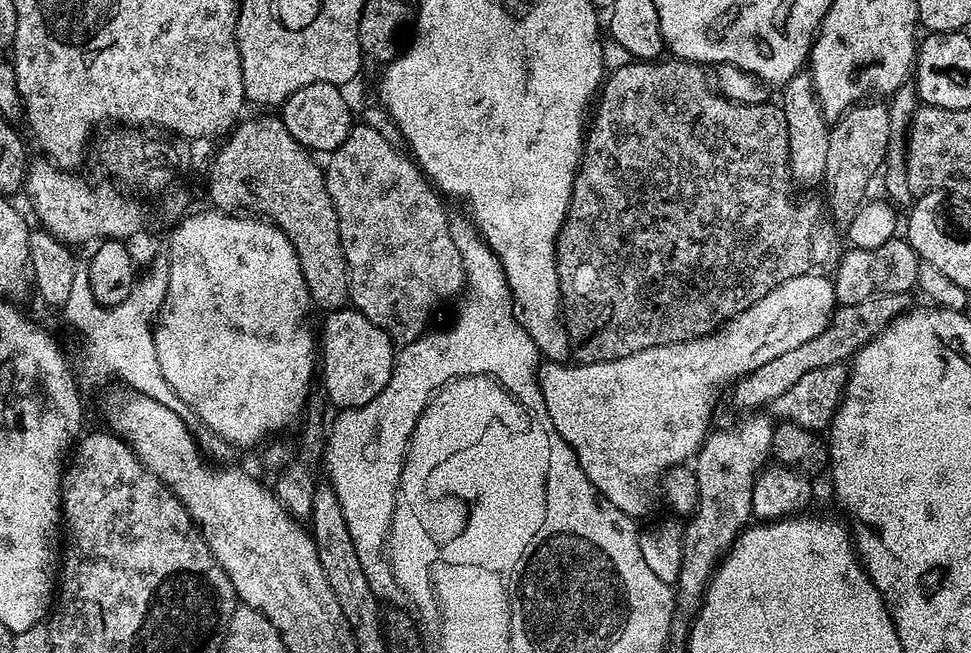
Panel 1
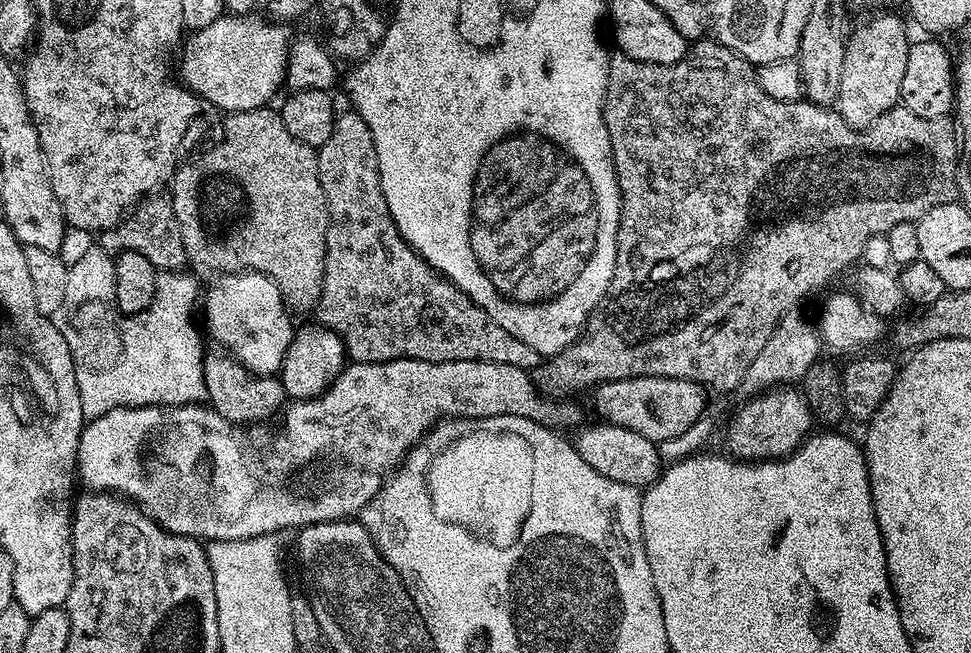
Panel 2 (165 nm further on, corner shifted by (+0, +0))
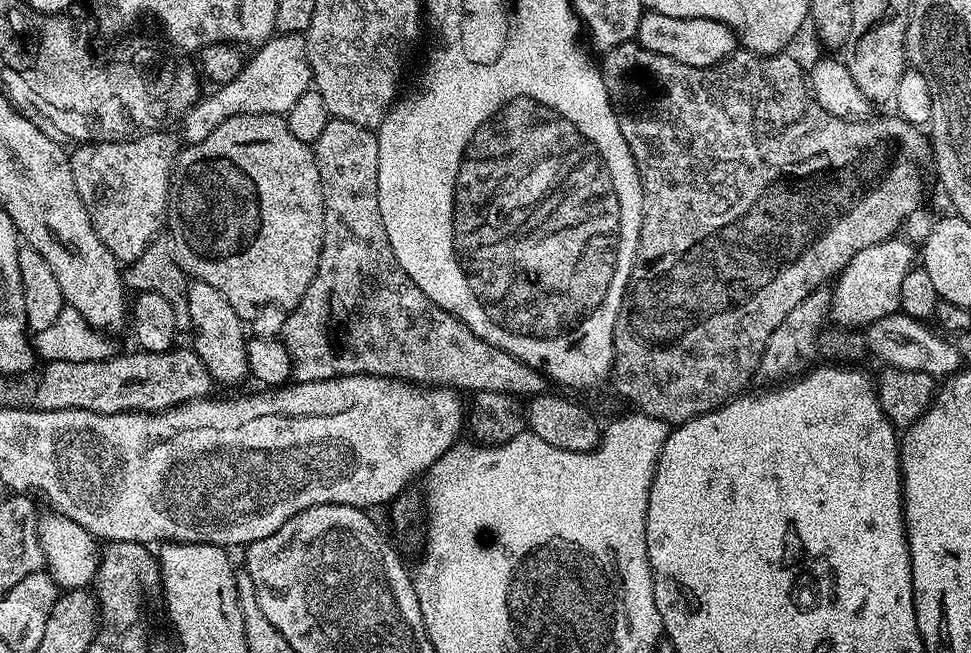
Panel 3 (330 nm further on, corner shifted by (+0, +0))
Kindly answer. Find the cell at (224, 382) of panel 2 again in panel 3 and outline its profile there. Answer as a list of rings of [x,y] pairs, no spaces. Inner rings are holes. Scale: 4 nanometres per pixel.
[[[192,280],[188,286],[188,296],[189,296],[189,308],[192,311],[190,314],[190,322],[192,323],[192,328],[190,331],[190,338],[192,338],[191,347],[198,354],[198,358],[202,358],[204,363],[204,368],[209,371],[211,379],[215,381],[218,385],[220,384],[240,384],[243,380],[247,381],[249,379],[248,375],[248,359],[246,358],[246,350],[248,349],[248,340],[246,335],[244,336],[244,328],[246,328],[245,321],[240,319],[239,314],[234,310],[234,306],[230,306],[230,302],[226,302],[226,298],[218,290],[214,290],[214,286],[210,286],[210,282],[202,282],[201,280]]]

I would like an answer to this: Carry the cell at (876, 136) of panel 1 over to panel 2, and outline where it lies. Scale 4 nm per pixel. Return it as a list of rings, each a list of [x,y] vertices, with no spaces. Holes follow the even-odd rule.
[[[892,10],[872,14],[865,24],[851,29],[842,58],[842,90],[834,105],[851,128],[869,128],[884,112],[900,104],[902,78],[906,74],[906,58],[910,47],[908,28]]]

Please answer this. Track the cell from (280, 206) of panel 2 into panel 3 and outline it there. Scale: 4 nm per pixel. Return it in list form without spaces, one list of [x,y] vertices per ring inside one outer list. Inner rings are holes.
[[[283,115],[279,116],[235,116],[210,138],[202,138],[202,142],[187,145],[177,155],[176,167],[172,170],[172,185],[168,191],[168,215],[166,217],[167,231],[172,231],[170,243],[176,253],[176,260],[184,272],[192,280],[210,282],[214,290],[218,290],[234,306],[234,310],[239,314],[240,319],[248,322],[259,308],[264,308],[267,304],[277,304],[283,310],[291,310],[306,294],[314,274],[318,270],[318,262],[322,254],[324,245],[324,195],[322,194],[322,182],[318,174],[318,162],[316,161],[315,151],[306,142],[298,142],[294,134],[290,134],[290,126]]]

